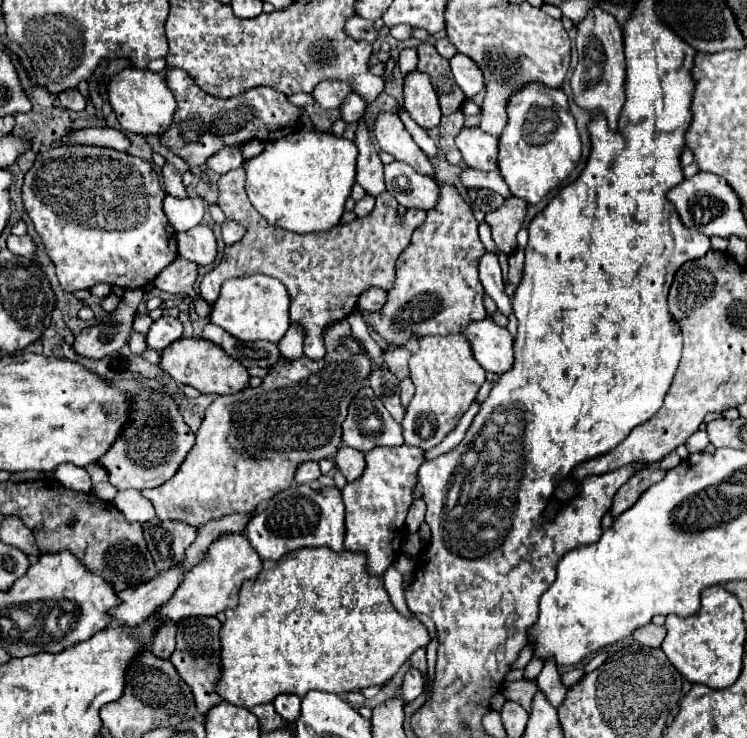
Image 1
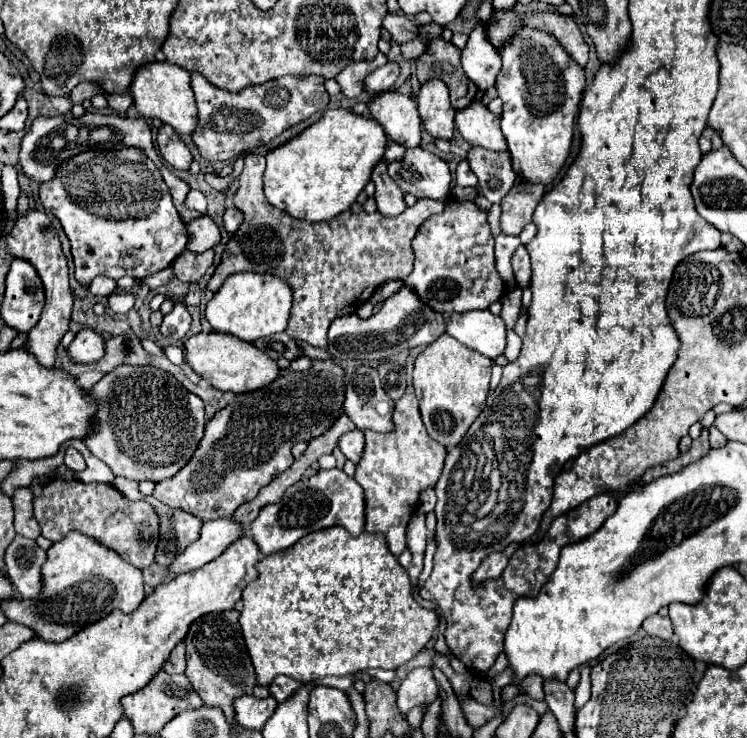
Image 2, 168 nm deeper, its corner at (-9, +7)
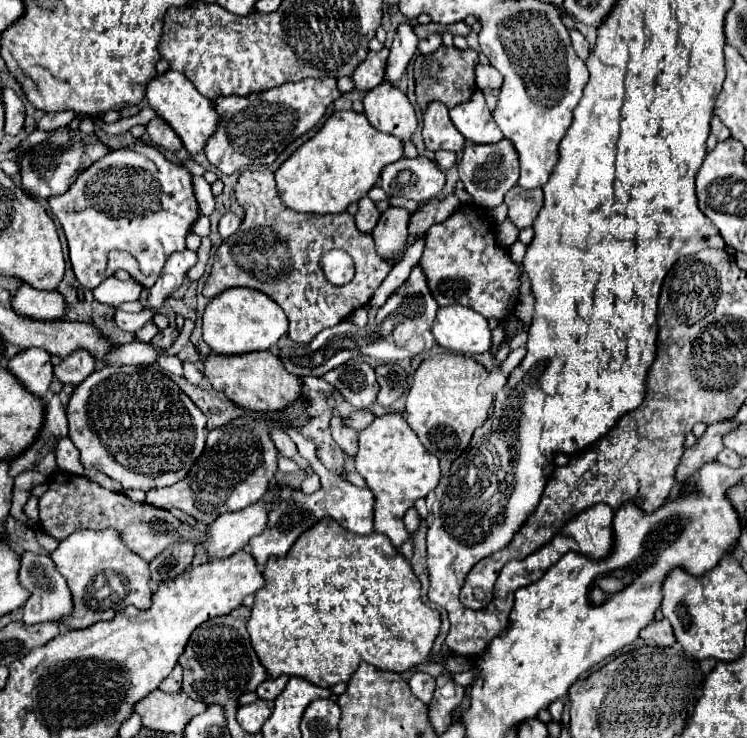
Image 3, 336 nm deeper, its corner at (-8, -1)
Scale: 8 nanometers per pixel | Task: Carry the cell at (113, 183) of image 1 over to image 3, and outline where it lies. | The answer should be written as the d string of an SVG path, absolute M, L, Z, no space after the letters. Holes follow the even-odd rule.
M136 144L106 154L102 160L86 168L68 188L68 192L60 196L50 196L48 204L66 234L70 262L78 282L86 290L94 290L100 282L114 276L116 270L126 270L144 288L152 288L160 278L166 260L174 252L186 248L184 238L200 215L191 177L186 168L166 160L154 146ZM112 252L126 252L132 256L132 260L110 260Z

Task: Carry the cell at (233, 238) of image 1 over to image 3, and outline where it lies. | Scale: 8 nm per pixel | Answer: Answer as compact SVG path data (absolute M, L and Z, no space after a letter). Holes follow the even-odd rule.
M226 212L222 218L220 218L220 236L222 238L228 238L234 230L238 230L238 226L240 226L240 218L234 214L234 212Z

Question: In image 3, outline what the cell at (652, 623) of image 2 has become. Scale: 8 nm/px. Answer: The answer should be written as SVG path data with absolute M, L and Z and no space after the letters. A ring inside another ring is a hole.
M654 620L652 624L648 624L642 632L640 632L640 638L644 638L646 642L652 642L656 646L672 646L676 640L674 640L674 634L672 634L672 626L668 620Z

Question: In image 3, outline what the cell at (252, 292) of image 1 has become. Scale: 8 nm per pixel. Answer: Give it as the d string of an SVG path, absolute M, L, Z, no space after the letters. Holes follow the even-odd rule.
M228 288L214 296L204 310L204 342L216 354L244 354L272 348L286 332L288 320L284 310L266 294L252 288Z

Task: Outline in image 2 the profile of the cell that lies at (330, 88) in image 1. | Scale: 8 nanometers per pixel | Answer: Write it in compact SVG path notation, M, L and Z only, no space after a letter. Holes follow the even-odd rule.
M377 54L375 60L359 60L359 62L351 62L339 76L337 76L337 82L341 86L341 92L347 96L347 98L357 98L363 88L365 88L365 78L375 70L379 68L381 64L387 62L387 56L385 54Z

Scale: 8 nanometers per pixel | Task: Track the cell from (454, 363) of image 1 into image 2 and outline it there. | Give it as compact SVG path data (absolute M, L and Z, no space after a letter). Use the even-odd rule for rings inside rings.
M443 334L435 344L429 344L415 360L413 388L419 400L423 424L433 440L447 450L455 448L467 434L473 420L481 414L491 380L493 360L459 344L453 336Z

